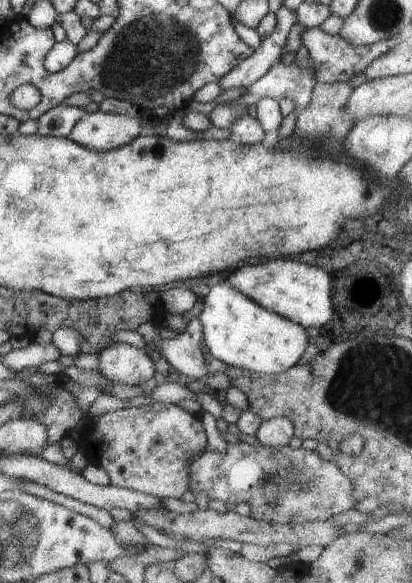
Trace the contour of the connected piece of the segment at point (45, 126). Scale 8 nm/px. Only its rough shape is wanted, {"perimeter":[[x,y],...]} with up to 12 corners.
{"perimeter":[[60,105],[47,116],[21,122],[25,136],[66,137],[83,113]]}

